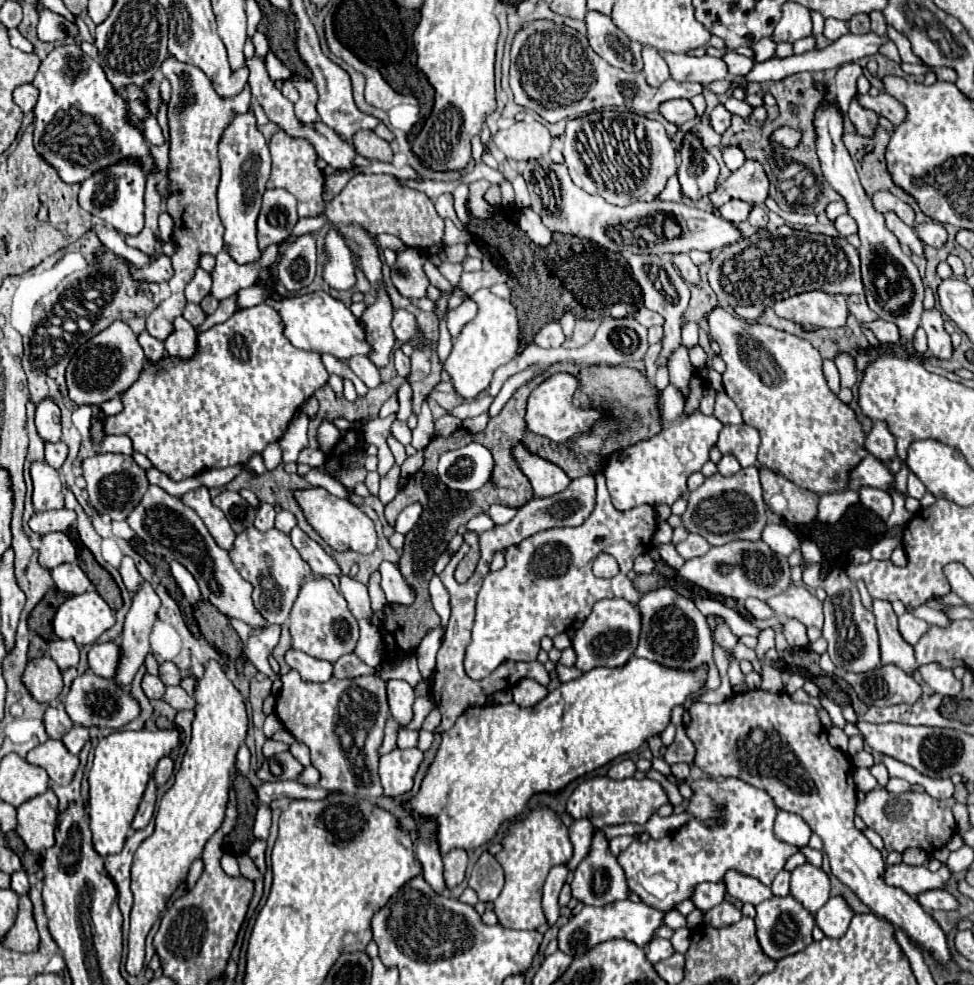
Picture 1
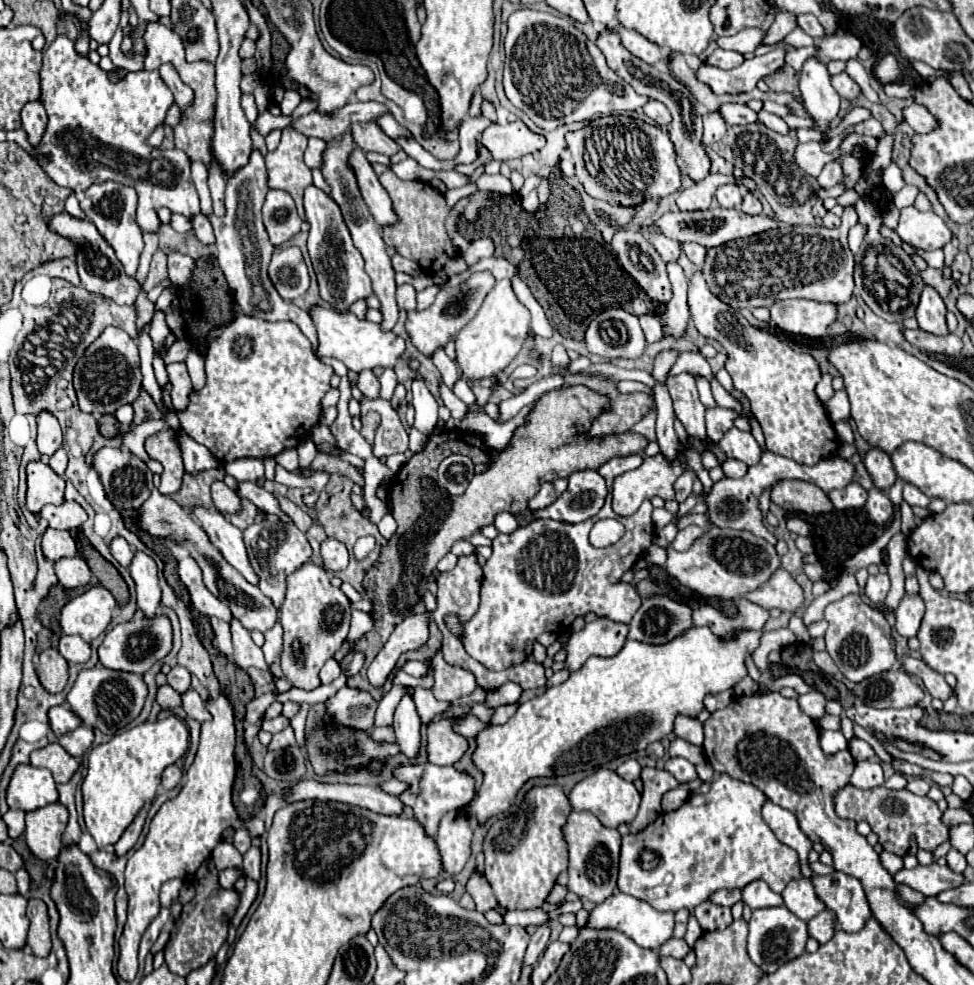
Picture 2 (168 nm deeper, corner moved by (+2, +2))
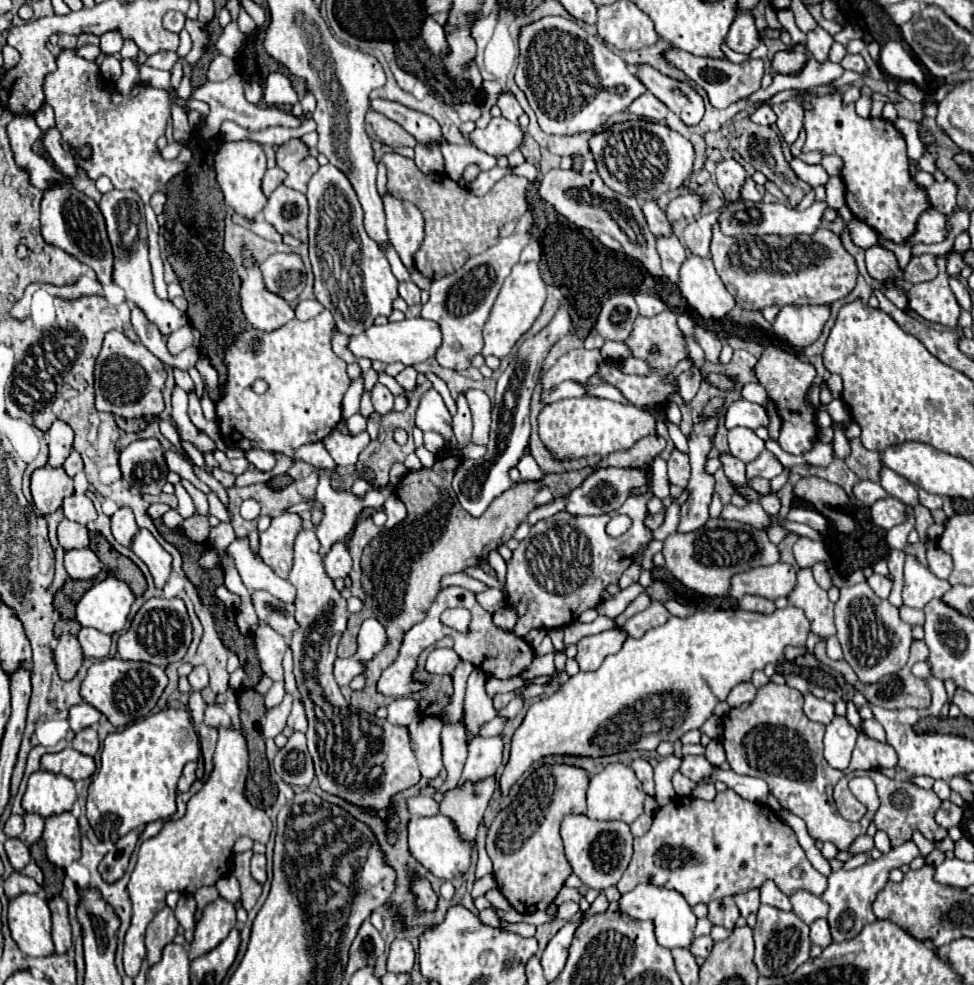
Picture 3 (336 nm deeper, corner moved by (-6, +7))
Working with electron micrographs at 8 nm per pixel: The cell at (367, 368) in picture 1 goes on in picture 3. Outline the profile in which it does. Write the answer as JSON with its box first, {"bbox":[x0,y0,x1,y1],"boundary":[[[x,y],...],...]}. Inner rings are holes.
{"bbox":[371,384,393,416],"boundary":[[[375,384],[373,390],[371,390],[371,400],[373,400],[373,406],[375,410],[383,416],[387,414],[391,408],[393,408],[393,394],[383,386],[383,384]]]}

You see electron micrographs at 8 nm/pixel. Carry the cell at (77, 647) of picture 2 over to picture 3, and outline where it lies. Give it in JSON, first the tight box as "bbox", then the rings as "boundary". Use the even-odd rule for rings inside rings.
{"bbox":[79,628,111,658],"boundary":[[[81,628],[79,634],[79,644],[83,648],[85,658],[105,658],[111,648],[111,636],[103,634],[95,628]]]}

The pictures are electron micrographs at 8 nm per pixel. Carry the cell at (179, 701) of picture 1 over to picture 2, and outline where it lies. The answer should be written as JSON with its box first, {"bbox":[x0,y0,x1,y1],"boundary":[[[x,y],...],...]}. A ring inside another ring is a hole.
{"bbox":[181,691,211,723],"boundary":[[[187,691],[187,693],[181,695],[181,699],[183,699],[183,709],[185,709],[187,717],[191,717],[191,719],[195,719],[199,723],[211,719],[211,715],[205,709],[205,703],[201,701],[201,697],[199,697],[197,691]]]}

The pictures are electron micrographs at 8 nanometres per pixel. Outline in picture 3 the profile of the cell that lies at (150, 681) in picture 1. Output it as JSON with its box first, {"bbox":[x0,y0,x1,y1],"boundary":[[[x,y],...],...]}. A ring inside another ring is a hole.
{"bbox":[187,692,205,726],"boundary":[[[191,692],[187,708],[189,708],[189,712],[191,712],[193,724],[195,724],[195,726],[203,724],[203,712],[205,712],[205,700],[201,698],[201,694],[199,694],[199,692]]]}

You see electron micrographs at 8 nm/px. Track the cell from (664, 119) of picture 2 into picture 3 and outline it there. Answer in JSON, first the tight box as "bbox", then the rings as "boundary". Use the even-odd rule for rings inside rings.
{"bbox":[629,92,667,122],"boundary":[[[645,92],[643,96],[639,96],[629,110],[639,118],[649,118],[655,122],[661,122],[667,116],[667,106],[661,100],[657,100],[651,92]]]}

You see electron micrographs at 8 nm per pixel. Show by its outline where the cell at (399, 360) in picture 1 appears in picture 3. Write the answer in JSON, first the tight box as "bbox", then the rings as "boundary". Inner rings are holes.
{"bbox":[415,388,455,446],"boundary":[[[431,388],[423,394],[419,408],[417,408],[417,416],[415,416],[415,424],[427,432],[427,430],[435,430],[439,434],[443,434],[445,444],[447,446],[455,446],[455,436],[451,430],[451,414],[441,398],[441,394]]]}

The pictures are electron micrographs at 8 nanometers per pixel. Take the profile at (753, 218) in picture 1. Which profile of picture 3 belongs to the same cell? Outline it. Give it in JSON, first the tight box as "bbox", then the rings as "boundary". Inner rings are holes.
{"bbox":[741,178,765,202],"boundary":[[[747,178],[747,182],[743,184],[743,190],[741,190],[741,198],[747,202],[761,202],[765,196],[765,188],[761,184],[755,184],[751,178]]]}

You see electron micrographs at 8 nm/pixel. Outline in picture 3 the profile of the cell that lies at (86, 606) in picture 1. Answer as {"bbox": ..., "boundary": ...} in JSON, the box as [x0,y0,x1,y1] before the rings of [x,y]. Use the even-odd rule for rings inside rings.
{"bbox":[77,576,135,634],"boundary":[[[109,576],[83,594],[77,604],[77,622],[105,634],[121,632],[133,600],[135,596],[131,588],[125,582]]]}

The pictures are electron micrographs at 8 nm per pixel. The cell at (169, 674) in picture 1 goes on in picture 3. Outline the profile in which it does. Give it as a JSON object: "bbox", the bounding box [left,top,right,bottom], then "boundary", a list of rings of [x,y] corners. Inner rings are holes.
{"bbox":[187,666,209,692],"boundary":[[[195,666],[187,678],[189,678],[189,684],[191,684],[191,688],[193,688],[195,692],[201,692],[201,690],[209,684],[207,668],[203,668],[203,666]]]}

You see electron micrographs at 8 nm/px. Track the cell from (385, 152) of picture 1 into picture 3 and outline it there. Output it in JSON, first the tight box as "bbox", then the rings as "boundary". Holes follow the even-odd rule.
{"bbox":[365,110,417,148],"boundary":[[[369,110],[365,121],[368,136],[377,142],[381,142],[381,144],[387,144],[393,148],[417,144],[417,140],[409,132],[403,132],[403,128],[399,128],[399,124],[395,124],[393,120],[387,120],[383,114]]]}

